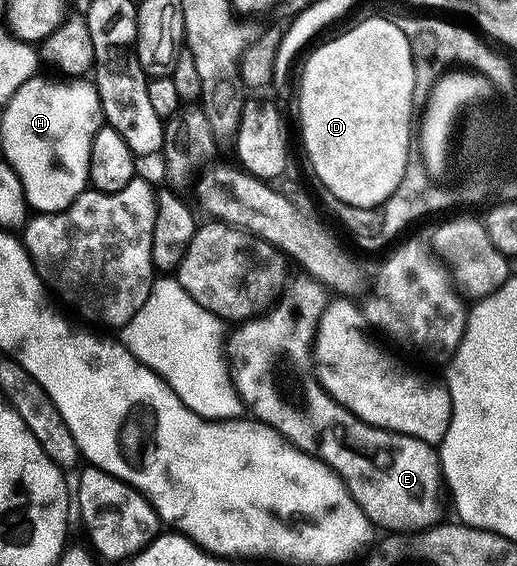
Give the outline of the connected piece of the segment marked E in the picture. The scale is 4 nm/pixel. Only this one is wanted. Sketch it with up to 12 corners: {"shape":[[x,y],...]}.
{"shape":[[299,276],[227,334],[255,420],[343,479],[373,526],[442,517],[437,450],[320,385],[330,293]]}

